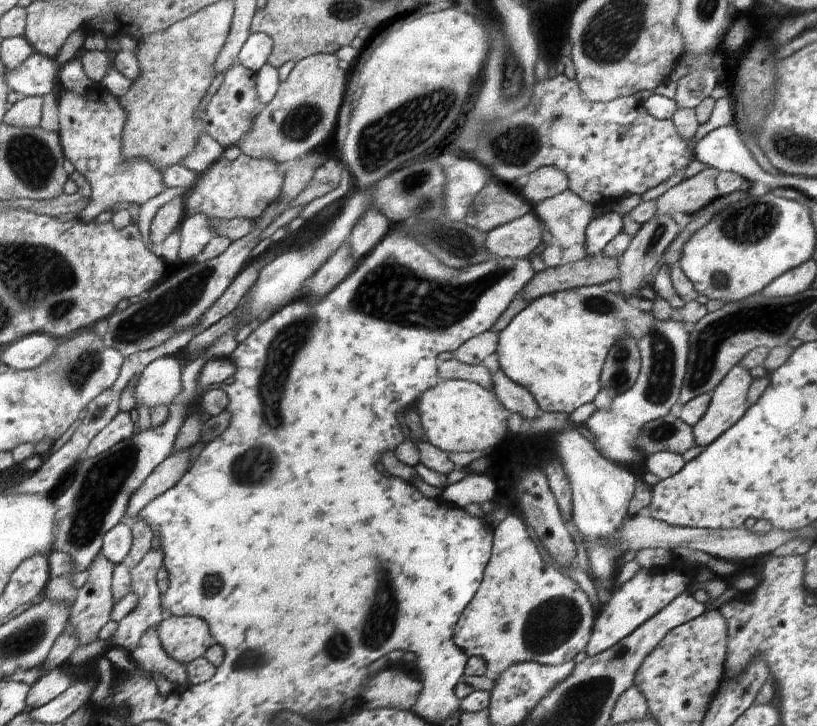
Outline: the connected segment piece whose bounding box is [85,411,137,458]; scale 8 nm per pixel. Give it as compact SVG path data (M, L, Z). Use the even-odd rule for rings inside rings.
M120 411L90 442L85 456L92 458L102 452L106 452L118 442L126 440L137 431L136 424L132 421L129 413Z

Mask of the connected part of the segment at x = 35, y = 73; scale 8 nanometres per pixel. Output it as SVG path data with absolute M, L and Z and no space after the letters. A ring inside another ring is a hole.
M34 52L20 64L16 70L6 71L6 84L12 92L18 92L21 97L31 97L50 94L56 84L56 76L59 76L60 68L64 63L55 58L48 58Z

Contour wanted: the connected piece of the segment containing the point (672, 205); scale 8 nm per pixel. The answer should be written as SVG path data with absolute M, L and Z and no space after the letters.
M706 167L702 172L684 178L656 199L656 216L662 214L692 214L706 208L713 200L720 198L715 183L719 170Z

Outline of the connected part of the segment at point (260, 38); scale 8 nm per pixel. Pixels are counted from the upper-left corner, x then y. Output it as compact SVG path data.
M264 32L250 33L238 53L237 63L255 73L271 58L273 39Z

